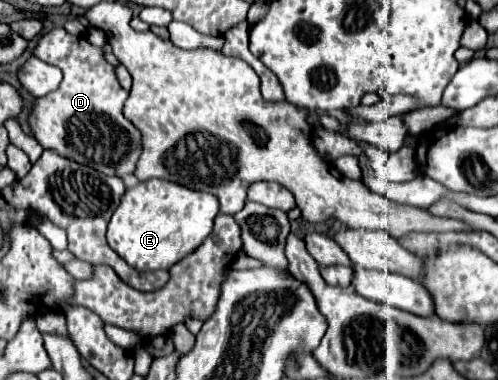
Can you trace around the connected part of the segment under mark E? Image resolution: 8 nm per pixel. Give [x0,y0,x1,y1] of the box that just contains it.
[106,178,218,270]

